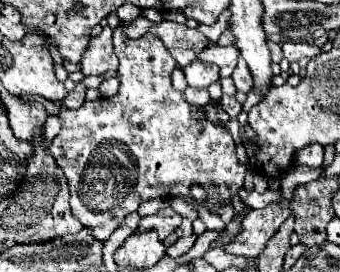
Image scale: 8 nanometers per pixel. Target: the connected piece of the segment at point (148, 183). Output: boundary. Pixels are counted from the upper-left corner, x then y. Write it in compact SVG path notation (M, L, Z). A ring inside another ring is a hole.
M117 27L113 47L119 59L117 77L121 81L117 95L111 99L85 101L75 111L61 107L59 117L63 119L63 129L51 141L51 153L69 183L73 215L85 227L93 229L95 239L105 241L123 223L125 215L137 211L137 207L147 199L181 197L197 209L197 201L191 197L193 183L207 191L207 199L203 203L209 211L219 205L231 205L233 195L237 195L243 187L245 165L239 163L235 155L235 141L227 123L211 121L207 117L207 107L187 103L183 91L177 91L171 85L171 73L177 67L177 61L157 35L145 33L139 39L127 39L121 27Z

